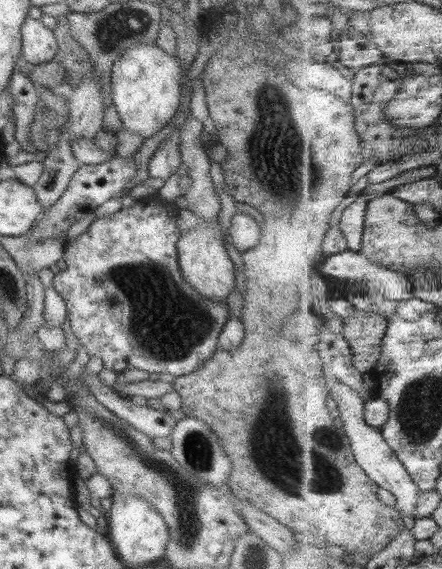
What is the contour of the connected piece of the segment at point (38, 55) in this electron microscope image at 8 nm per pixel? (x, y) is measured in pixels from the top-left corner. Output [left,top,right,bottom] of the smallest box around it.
[20,17,57,64]

